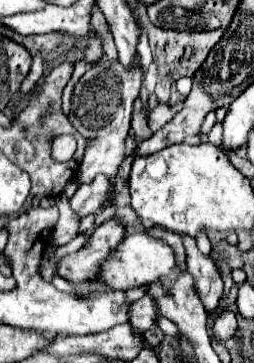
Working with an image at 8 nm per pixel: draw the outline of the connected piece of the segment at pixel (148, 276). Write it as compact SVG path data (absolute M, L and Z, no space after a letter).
M135 233L129 235L121 241L121 245L117 245L115 249L115 257L107 257L107 261L101 265L101 273L97 273L95 281L111 287L111 289L133 289L133 287L141 287L147 285L155 279L171 279L177 277L179 267L175 265L175 257L173 257L173 249L169 245L165 245L159 239L153 239L145 233Z

